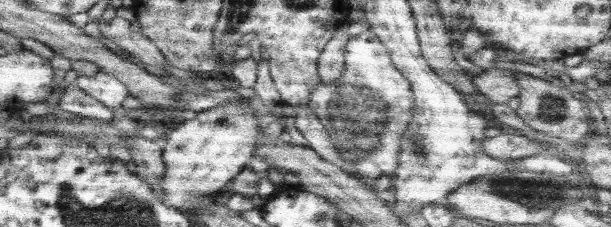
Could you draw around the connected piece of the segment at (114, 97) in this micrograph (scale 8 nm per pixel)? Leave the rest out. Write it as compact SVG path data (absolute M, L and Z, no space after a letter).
M98 72L92 76L79 76L74 80L91 98L107 106L113 112L125 113L122 103L129 95L129 90L117 78Z

